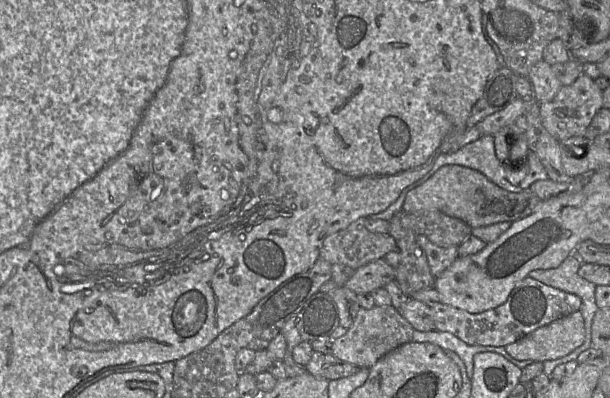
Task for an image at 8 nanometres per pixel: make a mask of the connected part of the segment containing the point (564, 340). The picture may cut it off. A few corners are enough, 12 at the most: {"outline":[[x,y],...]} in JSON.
{"outline":[[578,310],[504,348],[517,360],[544,362],[581,346]]}

